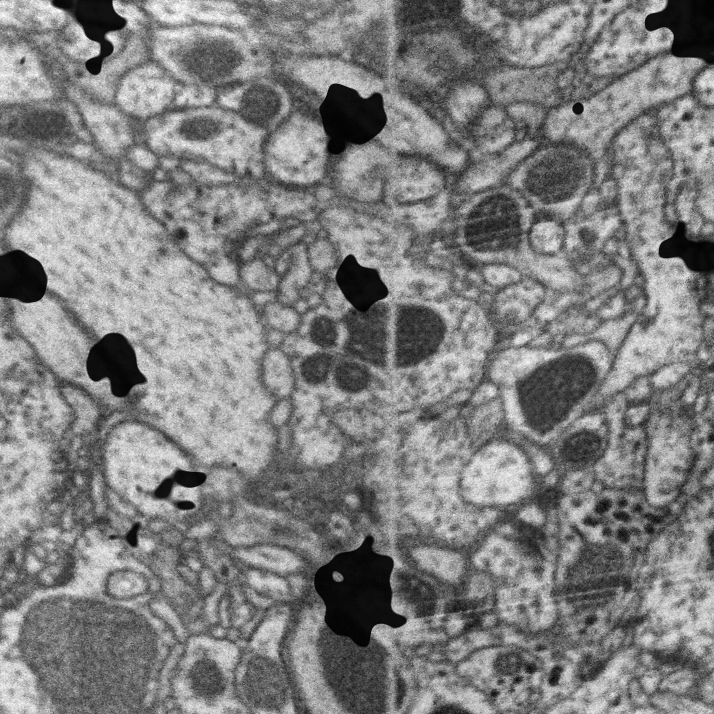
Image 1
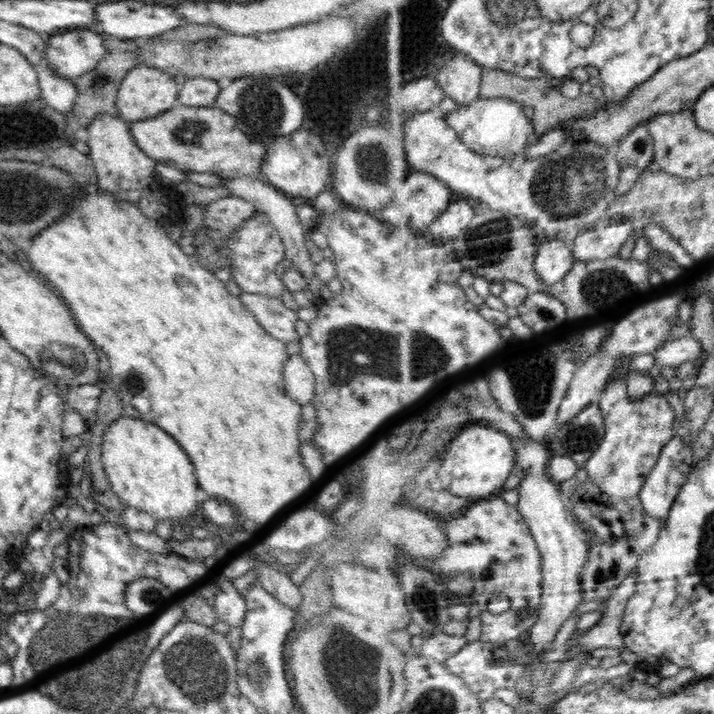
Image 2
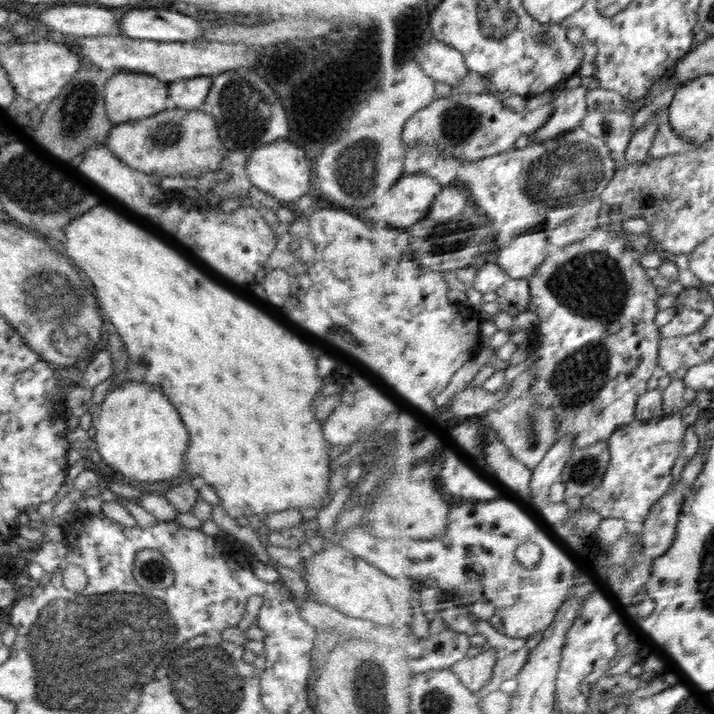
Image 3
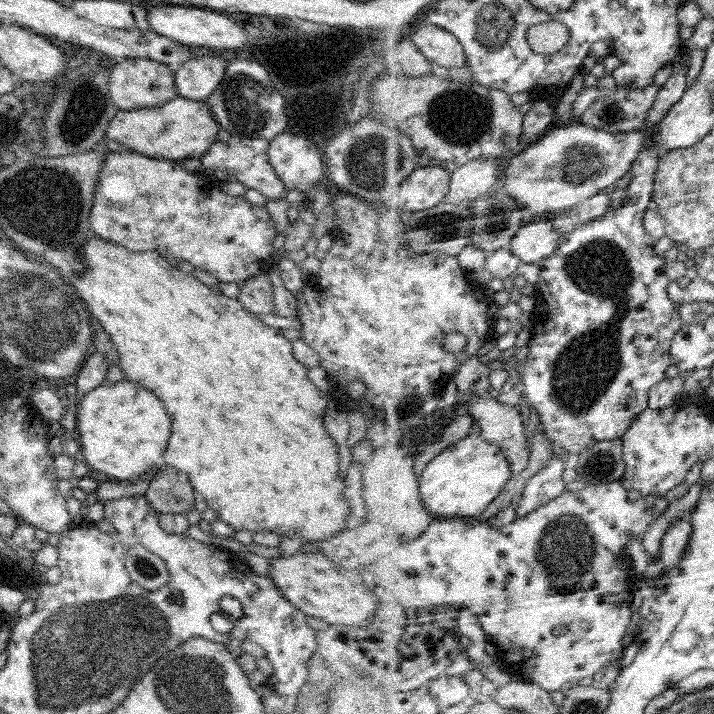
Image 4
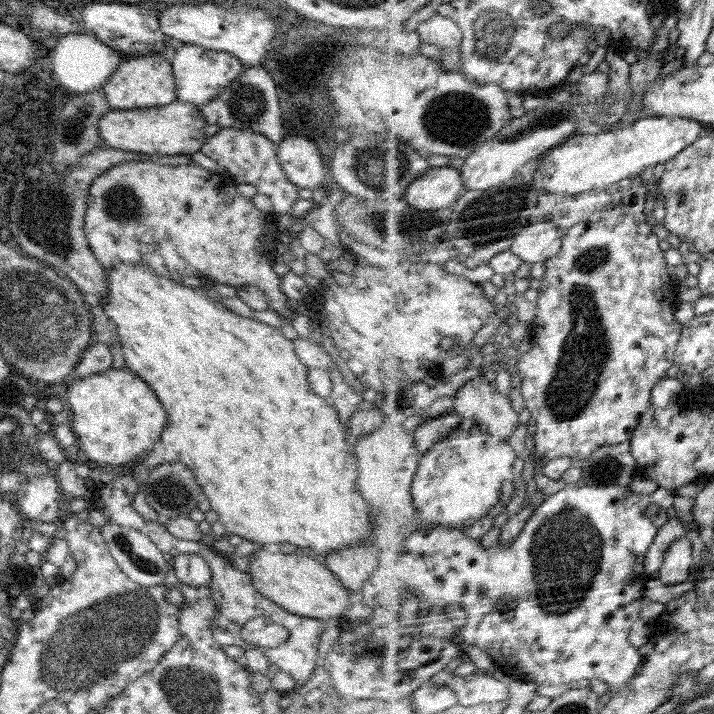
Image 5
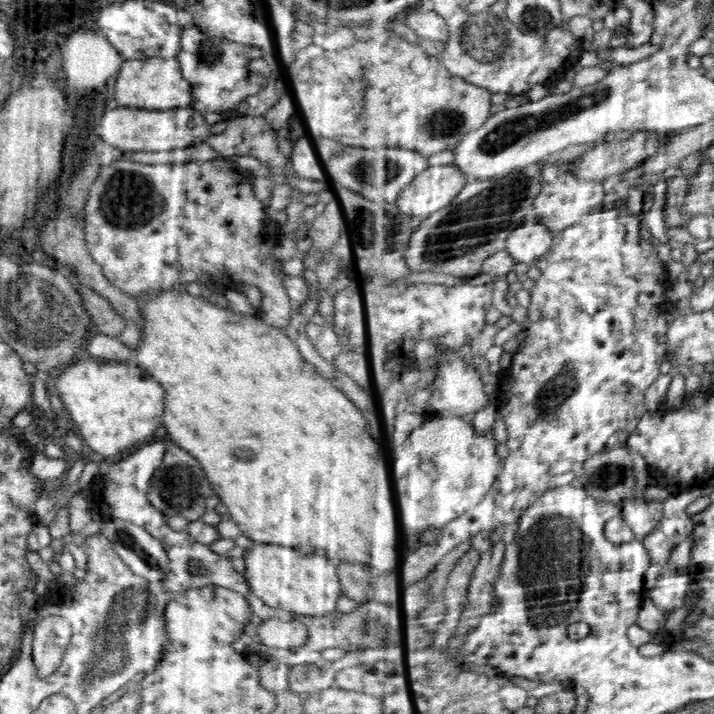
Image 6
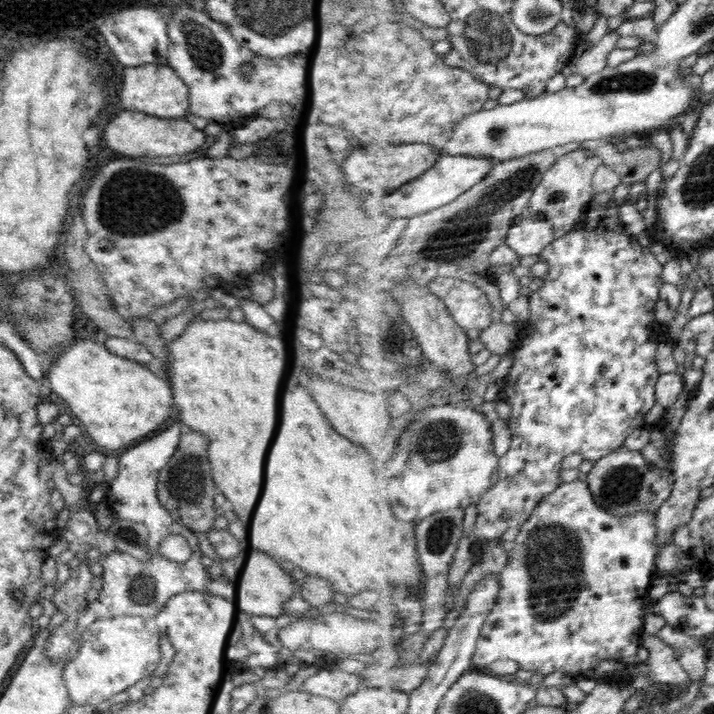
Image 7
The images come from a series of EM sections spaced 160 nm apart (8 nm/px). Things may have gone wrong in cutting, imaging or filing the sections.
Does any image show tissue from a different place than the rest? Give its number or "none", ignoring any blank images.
none

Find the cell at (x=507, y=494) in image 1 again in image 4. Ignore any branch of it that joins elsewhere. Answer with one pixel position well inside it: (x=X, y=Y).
(x=464, y=482)

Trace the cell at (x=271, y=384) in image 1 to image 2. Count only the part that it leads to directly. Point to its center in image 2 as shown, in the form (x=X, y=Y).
(x=300, y=383)

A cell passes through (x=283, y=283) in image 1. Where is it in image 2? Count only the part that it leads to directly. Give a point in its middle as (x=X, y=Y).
(x=279, y=210)

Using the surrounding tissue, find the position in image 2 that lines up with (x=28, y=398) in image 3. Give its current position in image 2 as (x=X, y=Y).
(x=21, y=413)

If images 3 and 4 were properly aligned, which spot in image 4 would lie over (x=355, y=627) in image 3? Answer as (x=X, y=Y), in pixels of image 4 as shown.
(x=347, y=636)

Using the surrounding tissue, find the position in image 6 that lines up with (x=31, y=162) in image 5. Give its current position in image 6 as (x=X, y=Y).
(x=37, y=161)

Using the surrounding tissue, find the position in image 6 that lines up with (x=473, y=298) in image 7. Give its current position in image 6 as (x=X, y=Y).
(x=471, y=303)

